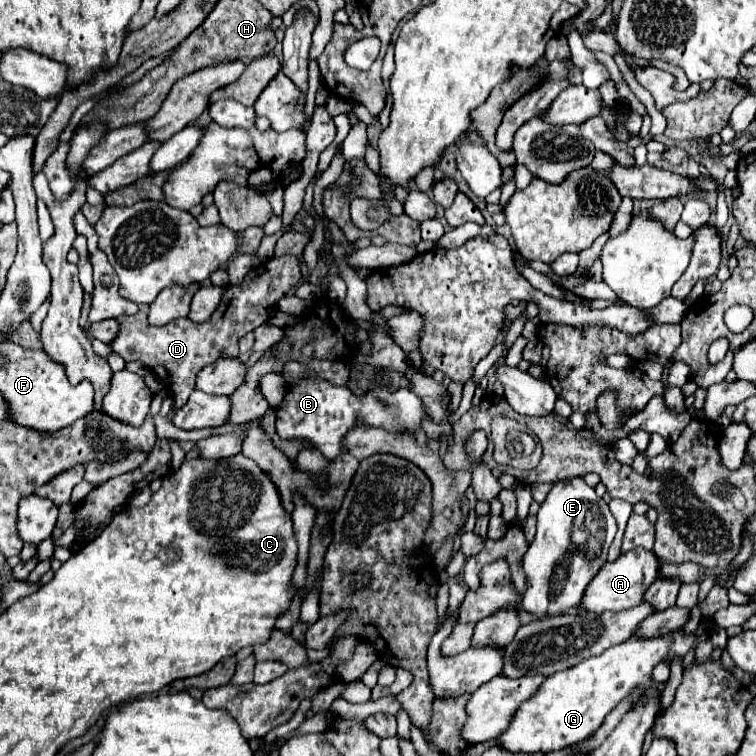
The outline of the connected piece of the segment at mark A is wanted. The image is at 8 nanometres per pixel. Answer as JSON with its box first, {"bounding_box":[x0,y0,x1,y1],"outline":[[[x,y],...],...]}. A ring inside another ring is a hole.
{"bounding_box":[581,546,659,614],"outline":[[[639,546],[639,548],[635,548],[627,554],[621,554],[615,562],[607,562],[599,570],[599,574],[591,580],[591,584],[585,590],[581,610],[601,614],[605,610],[619,612],[619,610],[625,610],[625,608],[639,606],[645,600],[643,594],[647,592],[647,586],[651,586],[657,578],[659,578],[659,558],[657,558],[657,554],[653,550],[643,550]]]}

